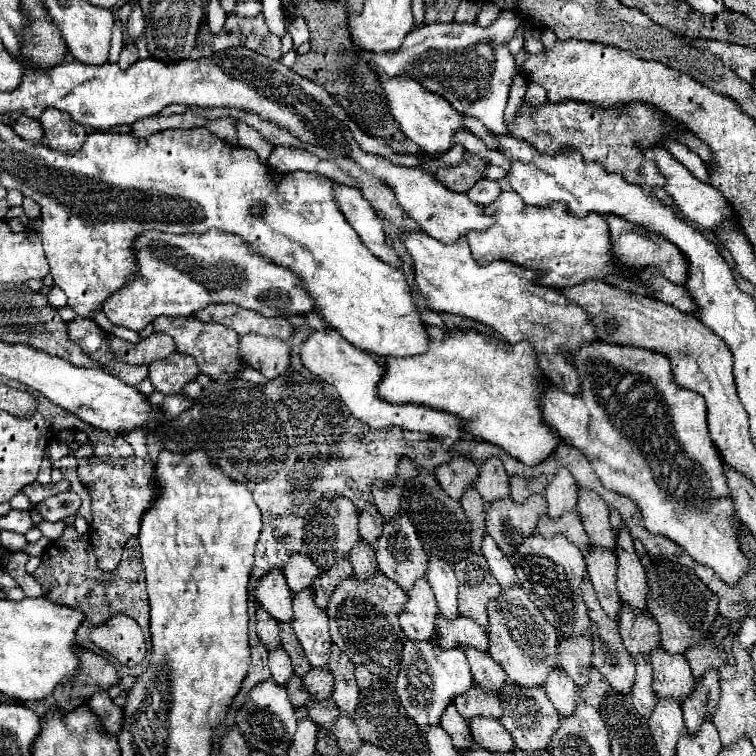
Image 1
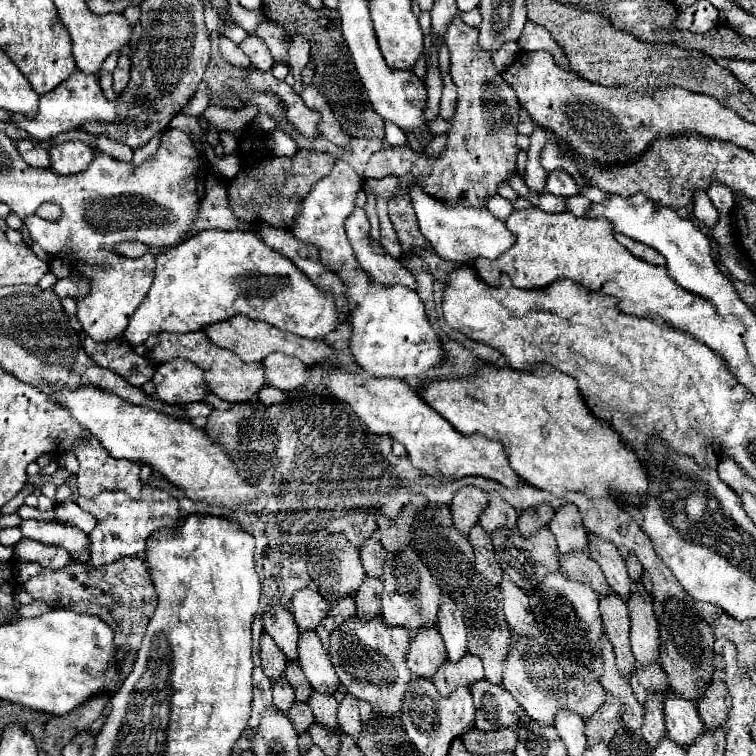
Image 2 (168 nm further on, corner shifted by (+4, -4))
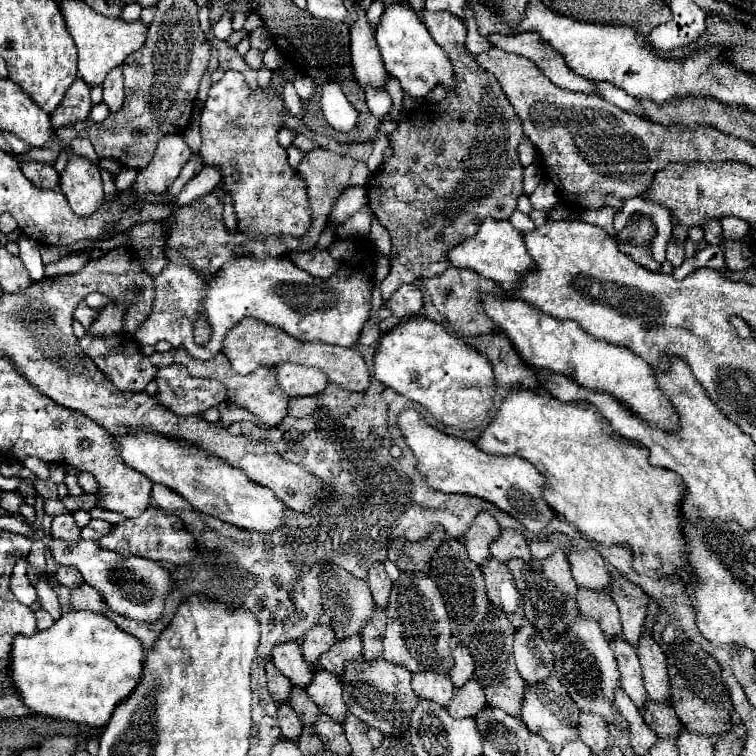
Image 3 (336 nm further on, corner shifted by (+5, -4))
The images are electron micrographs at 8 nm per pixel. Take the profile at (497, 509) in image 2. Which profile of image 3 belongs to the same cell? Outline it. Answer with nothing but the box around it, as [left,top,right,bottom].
[492,530,532,564]

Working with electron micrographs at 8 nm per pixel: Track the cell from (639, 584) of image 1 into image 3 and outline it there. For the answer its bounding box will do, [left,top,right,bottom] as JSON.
[638,630,670,704]

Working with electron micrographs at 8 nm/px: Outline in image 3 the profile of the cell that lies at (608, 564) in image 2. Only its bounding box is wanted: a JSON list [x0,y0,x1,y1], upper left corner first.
[612,568,648,648]

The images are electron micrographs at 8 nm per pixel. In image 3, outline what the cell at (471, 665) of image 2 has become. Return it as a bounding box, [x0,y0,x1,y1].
[448,680,486,718]

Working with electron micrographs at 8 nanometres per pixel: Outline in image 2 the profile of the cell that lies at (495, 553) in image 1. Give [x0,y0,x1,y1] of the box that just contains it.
[499,574,539,638]

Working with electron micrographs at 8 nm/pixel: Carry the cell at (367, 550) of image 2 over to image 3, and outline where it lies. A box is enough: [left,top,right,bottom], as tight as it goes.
[368,564,392,608]

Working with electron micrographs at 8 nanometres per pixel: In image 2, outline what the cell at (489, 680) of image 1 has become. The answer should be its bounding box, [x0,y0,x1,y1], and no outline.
[471,680,523,730]

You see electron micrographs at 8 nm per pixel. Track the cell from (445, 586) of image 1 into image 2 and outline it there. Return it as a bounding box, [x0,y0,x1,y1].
[437,594,467,660]

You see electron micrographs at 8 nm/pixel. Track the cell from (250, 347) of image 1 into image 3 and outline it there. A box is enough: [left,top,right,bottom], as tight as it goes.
[276,364,328,396]

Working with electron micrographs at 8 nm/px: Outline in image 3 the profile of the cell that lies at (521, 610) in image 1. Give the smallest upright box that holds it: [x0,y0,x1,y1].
[522,680,578,748]

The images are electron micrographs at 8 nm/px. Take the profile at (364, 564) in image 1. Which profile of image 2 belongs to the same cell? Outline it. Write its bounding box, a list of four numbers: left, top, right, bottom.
[355,576,381,620]

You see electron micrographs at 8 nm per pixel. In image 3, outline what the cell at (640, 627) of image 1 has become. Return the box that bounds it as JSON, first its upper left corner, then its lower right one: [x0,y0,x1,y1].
[644,700,682,740]

